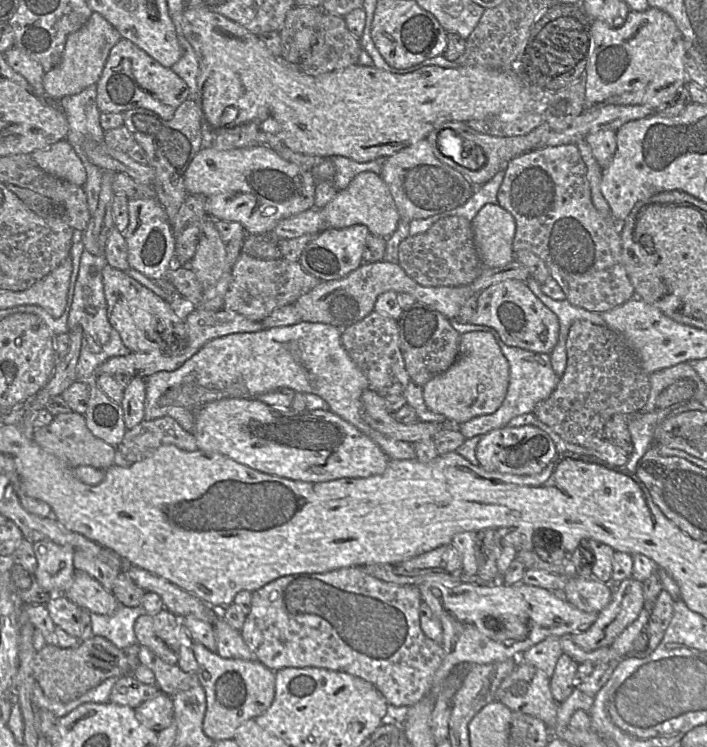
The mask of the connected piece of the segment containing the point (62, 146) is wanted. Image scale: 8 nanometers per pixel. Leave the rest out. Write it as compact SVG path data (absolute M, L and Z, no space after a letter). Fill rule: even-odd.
M66 139L35 150L30 155L45 172L77 186L84 185L87 176L85 167Z

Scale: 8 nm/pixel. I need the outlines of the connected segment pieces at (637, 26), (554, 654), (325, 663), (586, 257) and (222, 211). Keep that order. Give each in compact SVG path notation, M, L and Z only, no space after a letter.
M649 7L643 12L630 11L625 23L613 28L602 20L590 24L594 49L588 61L583 81L585 82L585 106L644 105L659 109L671 101L688 80L685 71L685 57L688 56L683 36L674 20L664 11Z
M549 636L521 655L521 661L542 670L550 678L563 654L560 637Z
M344 567L324 573L292 574L273 580L252 592L251 610L246 616L240 633L256 660L273 671L288 667L315 667L345 672L370 682L383 695L389 705L411 707L429 692L443 658L441 644L428 638L421 629L419 614L421 603L421 594L417 586L397 585L379 580L367 574L362 567Z
M575 144L547 146L523 153L506 164L504 173L497 200L515 219L515 253L528 250L543 260L566 300L576 307L604 313L635 297L635 290L622 262L621 223L603 216L593 205L587 167Z
M261 144L231 150L201 148L184 174L186 192L205 198L205 209L209 216L215 220L239 222L246 234L253 235L272 233L279 221L314 207L316 184L309 171L286 161L273 149Z

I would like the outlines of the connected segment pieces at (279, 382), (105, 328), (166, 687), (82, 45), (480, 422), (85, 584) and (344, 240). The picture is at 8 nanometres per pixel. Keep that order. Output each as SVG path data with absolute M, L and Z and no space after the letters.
M301 321L289 326L264 328L257 332L234 333L215 338L207 342L178 369L157 372L145 378L144 420L169 416L176 420L184 430L192 433L196 412L209 402L225 398L256 399L261 394L280 388L289 388L295 392L320 396L328 403L329 410L378 444L389 460L415 459L413 444L388 438L370 427L364 420L361 396L363 391L369 388L369 383L343 347L341 330L330 324Z
M104 255L96 256L94 263L95 291L89 288L88 312L81 317L82 329L85 331L86 342L89 344L90 350L99 353L102 348L99 359L105 359L105 361L112 357L127 356L132 353L123 344L119 333L112 327L107 316L102 275L96 273L96 270L101 271L106 264Z
M143 646L140 647L138 660L141 665L153 671L156 685L161 692L169 696L174 696L179 692L201 685L196 673L186 673L177 664L165 663Z
M92 12L87 22L66 40L60 62L45 72L43 87L46 96L61 99L80 93L86 87L98 81L111 48L120 40L119 32L98 12Z
M454 319L449 320L451 326L460 334L473 331L492 333L495 336L503 355L509 363L509 385L507 394L501 406L492 414L477 416L458 425L458 431L466 438L464 443L455 450L459 455L468 460L472 465L476 466L479 464L475 454L476 447L483 435L493 429L501 428L506 425L510 427L532 425L543 430L551 437L556 445L558 453L571 452L580 455L592 456L590 455L590 449L564 441L553 429L542 423L532 413L538 403L546 400L552 394L560 379L560 377L552 369L549 354L535 353L518 347L510 347L504 344L497 332L488 326L460 323Z
M75 571L65 595L83 610L100 615L112 615L120 605L111 591L83 571Z
M362 224L336 229L326 226L306 245L299 263L302 268L321 281L333 281L348 275L363 263L363 252L369 229Z

